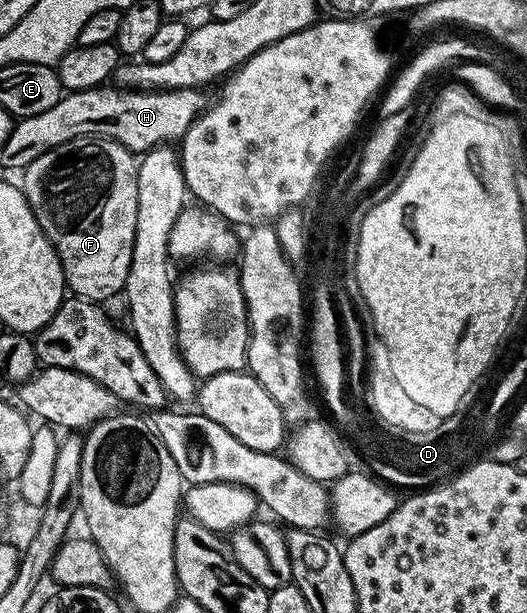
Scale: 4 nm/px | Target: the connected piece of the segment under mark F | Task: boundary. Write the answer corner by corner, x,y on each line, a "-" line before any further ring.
74,138
72,142
61,144
57,148
53,148
49,152
45,152
41,156
37,156
37,160
33,160
33,164
29,164
22,171
21,189
23,195
27,197
29,208
33,212
33,216
37,218
37,224
41,224
41,228
45,232
45,236
53,244
53,248
57,252
57,256
63,262
63,280
66,289
70,291
76,298
86,298
88,302
96,304
106,303
106,298
111,298
116,293
122,291
125,280
129,276
129,260
133,260
133,236
137,232
137,158
130,150
119,142
115,142
112,138

